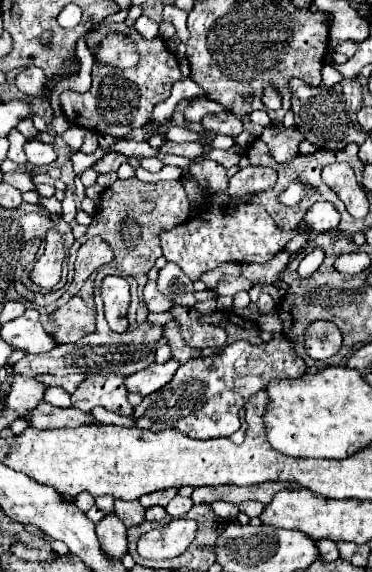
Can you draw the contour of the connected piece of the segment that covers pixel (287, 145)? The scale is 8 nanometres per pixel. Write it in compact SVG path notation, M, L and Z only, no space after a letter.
M267 127L261 133L261 139L267 143L269 153L277 163L285 163L299 155L299 143L305 139L301 137L301 131L297 127L291 129L277 129L277 127Z

